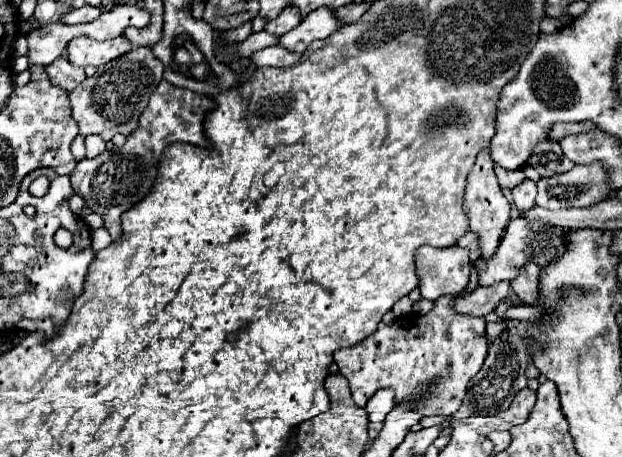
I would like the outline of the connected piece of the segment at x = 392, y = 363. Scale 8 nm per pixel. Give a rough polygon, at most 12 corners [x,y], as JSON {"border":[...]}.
{"border":[[403,317],[335,351],[355,405],[431,383],[425,417],[459,409],[487,355],[485,317]]}

